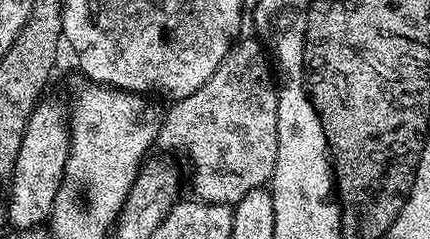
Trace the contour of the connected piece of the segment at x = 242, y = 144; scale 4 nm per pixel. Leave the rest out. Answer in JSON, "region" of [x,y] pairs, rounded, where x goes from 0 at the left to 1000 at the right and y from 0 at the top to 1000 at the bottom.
{"region":[[[551,163],[549,180],[542,184],[535,213],[526,226],[526,243],[516,243],[507,293],[498,293],[498,310],[488,310],[484,339],[470,360],[460,360],[460,377],[451,377],[451,393],[407,423],[398,439],[400,456],[379,473],[372,510],[370,615],[381,615],[391,636],[421,636],[423,649],[437,653],[437,686],[447,699],[447,787],[456,799],[449,803],[453,833],[474,837],[484,854],[549,858],[563,828],[572,828],[572,812],[581,812],[581,795],[616,782],[630,757],[637,728],[637,695],[647,678],[647,351],[637,331],[637,285],[628,264],[628,234],[619,213],[616,188],[602,163],[567,163]]]}

